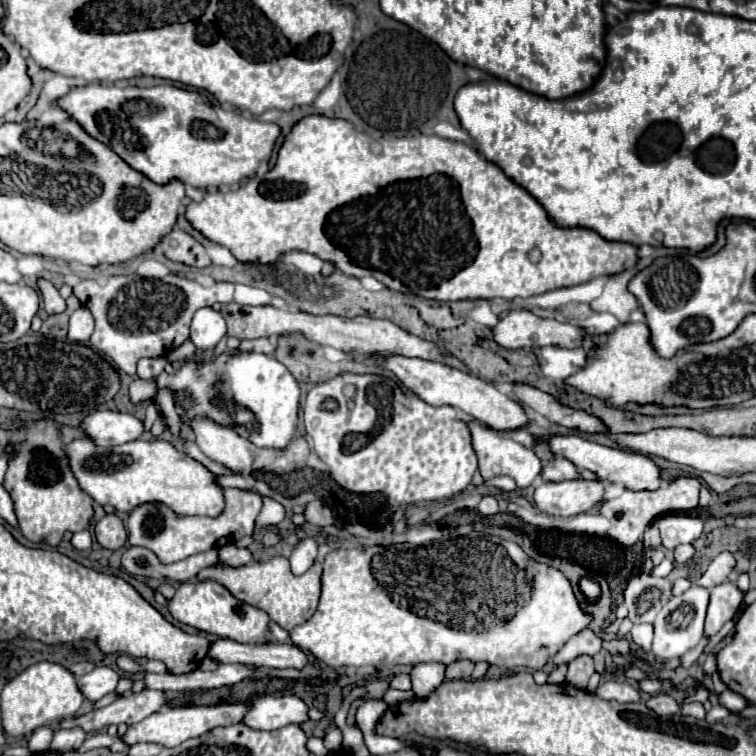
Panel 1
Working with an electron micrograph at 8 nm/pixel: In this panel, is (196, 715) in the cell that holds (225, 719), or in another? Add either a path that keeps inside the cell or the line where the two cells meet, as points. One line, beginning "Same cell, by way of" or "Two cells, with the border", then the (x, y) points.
Same cell, by way of (210, 714)

